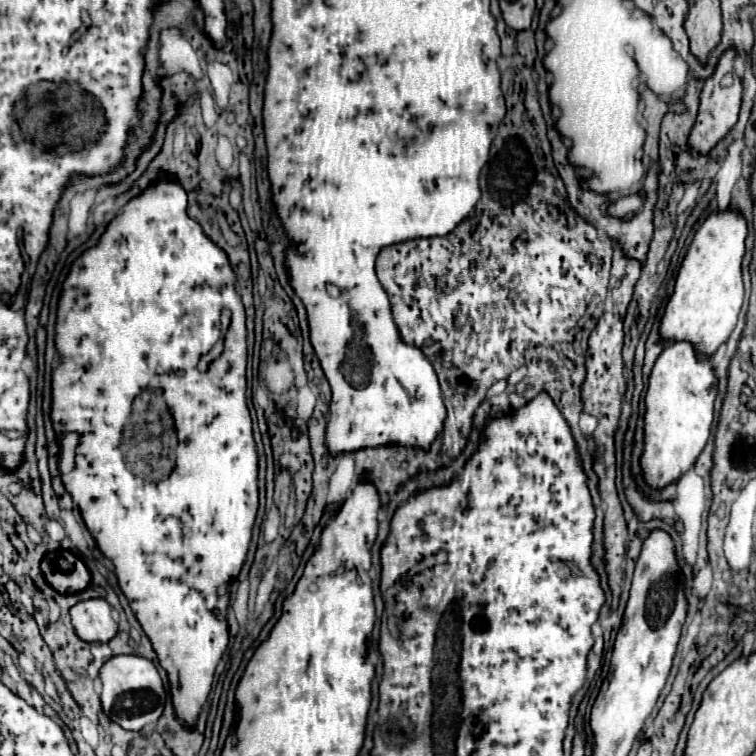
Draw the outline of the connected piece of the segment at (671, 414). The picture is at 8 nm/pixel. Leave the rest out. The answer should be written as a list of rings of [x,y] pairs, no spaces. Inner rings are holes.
[[[669,343],[653,365],[645,395],[641,471],[649,487],[663,489],[695,465],[695,459],[709,439],[715,395],[717,377],[713,373],[711,359],[697,357],[693,345],[689,343]]]

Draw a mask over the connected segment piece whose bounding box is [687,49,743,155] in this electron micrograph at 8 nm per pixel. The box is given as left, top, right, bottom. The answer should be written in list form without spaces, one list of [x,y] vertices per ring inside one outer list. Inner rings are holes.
[[[733,49],[725,51],[725,55],[719,59],[719,65],[715,69],[715,73],[705,81],[703,89],[701,89],[701,103],[699,103],[699,115],[697,115],[697,121],[689,133],[689,149],[693,153],[699,153],[699,155],[707,155],[729,131],[731,127],[737,123],[737,117],[739,117],[739,107],[741,107],[741,79],[733,79],[733,85],[731,87],[721,87],[721,79],[723,75],[727,73],[733,73],[733,59],[737,57],[737,53]]]

